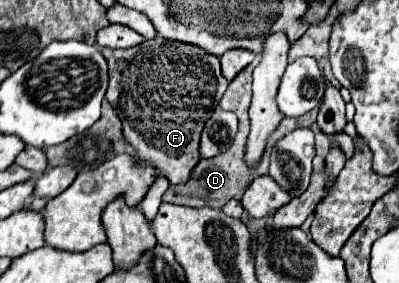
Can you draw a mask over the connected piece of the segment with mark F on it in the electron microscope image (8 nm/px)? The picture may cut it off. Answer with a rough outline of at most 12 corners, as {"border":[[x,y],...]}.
{"border":[[157,38],[101,48],[125,142],[171,184],[229,84]]}

